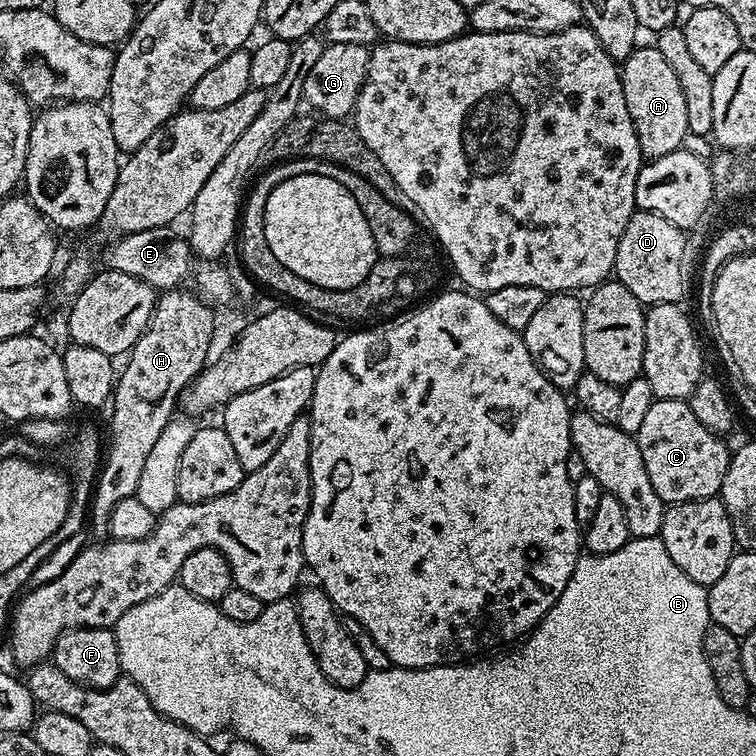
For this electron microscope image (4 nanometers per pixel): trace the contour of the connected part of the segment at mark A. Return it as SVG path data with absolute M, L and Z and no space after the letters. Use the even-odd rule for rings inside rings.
M637 46L620 68L622 90L626 94L626 110L634 122L641 157L645 161L657 160L671 152L681 151L684 139L690 133L686 122L686 101L682 95L682 86L678 86L678 77L666 63L666 58L655 46Z

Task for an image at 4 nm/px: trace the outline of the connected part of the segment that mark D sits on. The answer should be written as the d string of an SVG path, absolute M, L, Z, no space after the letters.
M636 211L626 222L626 230L622 230L622 242L618 242L618 254L616 255L615 279L620 281L634 298L638 298L645 306L654 304L680 304L683 296L688 292L688 283L694 280L694 264L692 268L692 256L688 253L689 233L683 228L674 226L666 218L662 218L653 212Z

